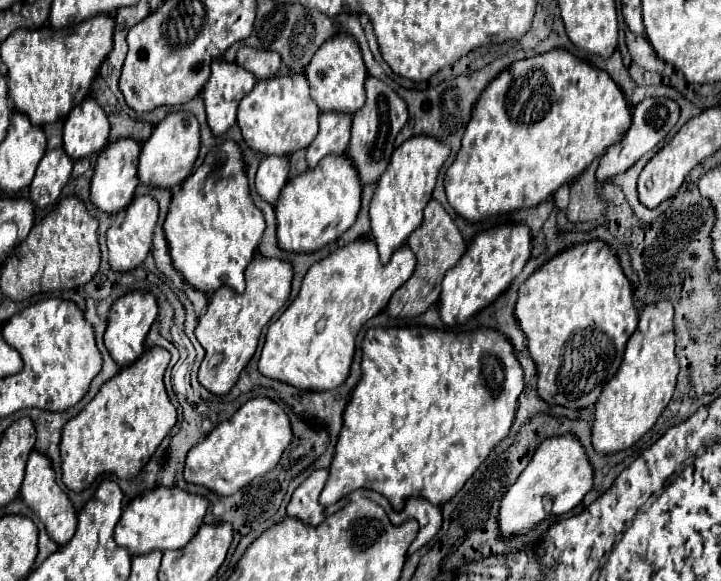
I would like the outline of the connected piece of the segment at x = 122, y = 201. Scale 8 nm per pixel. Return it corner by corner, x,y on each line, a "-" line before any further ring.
118,139
100,153
90,183
90,199
100,211
118,213
132,203
138,185
138,177
136,177
138,157
140,157
140,143
136,143
134,139

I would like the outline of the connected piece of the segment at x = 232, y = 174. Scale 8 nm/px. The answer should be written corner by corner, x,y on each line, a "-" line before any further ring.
226,141
222,145
212,147
204,163
172,195
170,211
164,221
164,237
168,241
174,267
180,271
186,283
198,287
198,291
204,291
208,295
222,285
228,285
234,291
242,293
244,269
252,261
262,233
264,233
264,217
250,197
250,187
248,187
244,161
238,145
234,141

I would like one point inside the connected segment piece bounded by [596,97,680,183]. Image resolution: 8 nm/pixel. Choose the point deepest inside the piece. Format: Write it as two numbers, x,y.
653,119

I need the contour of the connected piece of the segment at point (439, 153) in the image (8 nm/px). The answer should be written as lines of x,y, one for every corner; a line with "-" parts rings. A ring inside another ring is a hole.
428,135
410,137
394,149
370,203
370,229
374,243
378,245
380,261
384,265
390,261
392,253
408,239
408,235
418,227
418,223
422,223
422,211
430,201
440,167
444,165
448,155
450,147
446,147
446,143
438,143
438,139
430,139

